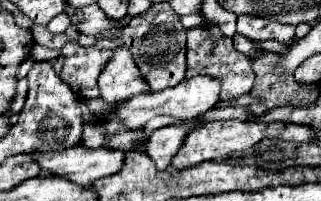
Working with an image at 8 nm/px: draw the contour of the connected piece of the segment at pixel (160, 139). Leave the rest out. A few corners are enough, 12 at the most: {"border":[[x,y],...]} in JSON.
{"border":[[164,126],[146,140],[144,152],[166,170],[192,126]]}

